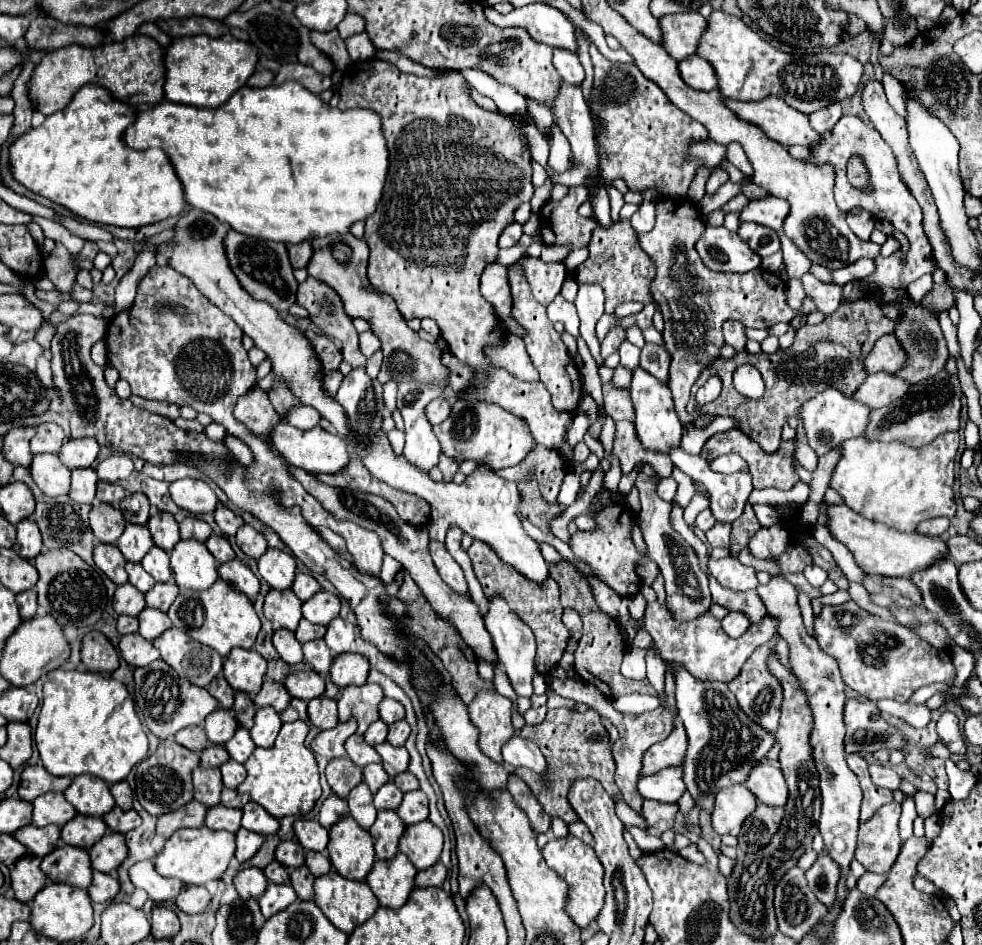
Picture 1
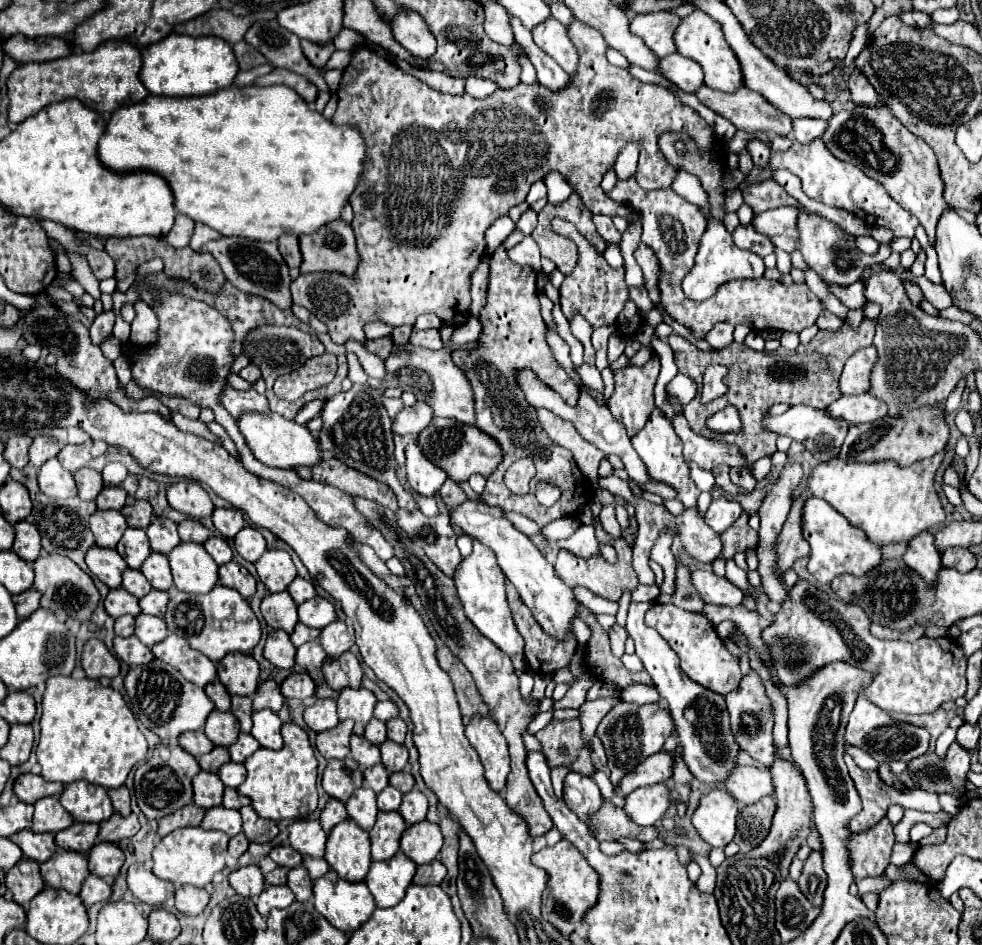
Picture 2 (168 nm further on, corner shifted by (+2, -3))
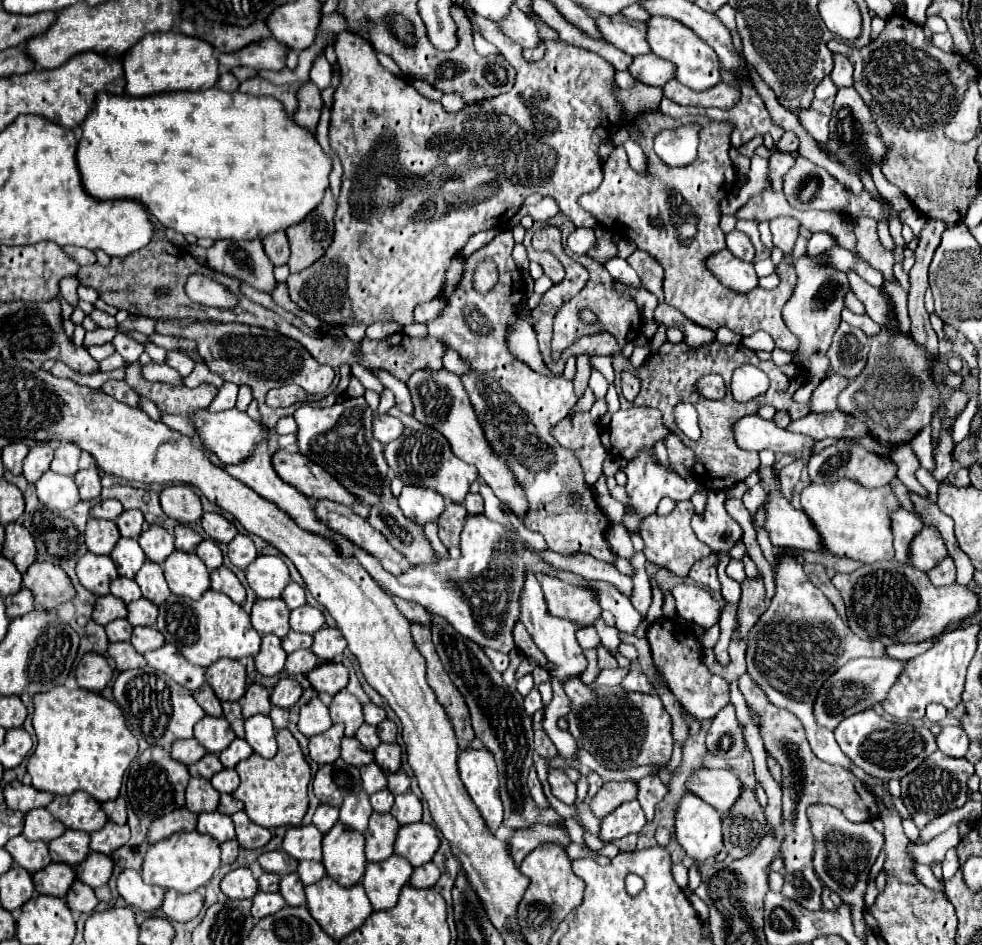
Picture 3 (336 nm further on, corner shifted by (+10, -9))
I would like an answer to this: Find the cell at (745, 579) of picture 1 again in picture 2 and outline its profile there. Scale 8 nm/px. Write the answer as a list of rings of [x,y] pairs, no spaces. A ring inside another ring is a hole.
[[[696,570],[690,574],[690,580],[694,588],[698,590],[704,604],[716,604],[716,606],[736,606],[744,598],[742,590],[736,588],[726,578],[718,578],[714,572]]]

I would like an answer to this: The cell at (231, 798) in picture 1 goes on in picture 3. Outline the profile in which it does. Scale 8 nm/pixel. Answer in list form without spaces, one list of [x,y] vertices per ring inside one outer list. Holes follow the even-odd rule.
[[[222,794],[220,804],[218,804],[218,812],[224,812],[224,814],[234,814],[234,812],[238,812],[238,810],[242,810],[242,808],[244,808],[244,804],[242,804],[242,802],[234,800],[230,794]]]

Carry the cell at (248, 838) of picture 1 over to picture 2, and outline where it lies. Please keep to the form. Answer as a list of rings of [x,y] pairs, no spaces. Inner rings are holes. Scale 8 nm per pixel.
[[[238,834],[234,838],[230,838],[230,844],[228,844],[228,854],[234,856],[234,858],[240,858],[248,848],[248,840],[244,834]]]

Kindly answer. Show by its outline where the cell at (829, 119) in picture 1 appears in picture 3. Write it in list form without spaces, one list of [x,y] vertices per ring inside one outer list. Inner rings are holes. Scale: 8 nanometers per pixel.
[[[784,132],[782,140],[778,142],[778,148],[782,152],[794,152],[794,150],[798,150],[798,144],[800,144],[800,140],[798,140],[798,136],[794,132]]]

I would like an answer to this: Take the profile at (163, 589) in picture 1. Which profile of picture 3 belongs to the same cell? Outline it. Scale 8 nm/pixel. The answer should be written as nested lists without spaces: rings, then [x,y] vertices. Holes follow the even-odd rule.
[[[146,598],[128,604],[128,622],[132,626],[152,626],[156,622],[156,616],[158,608]]]

